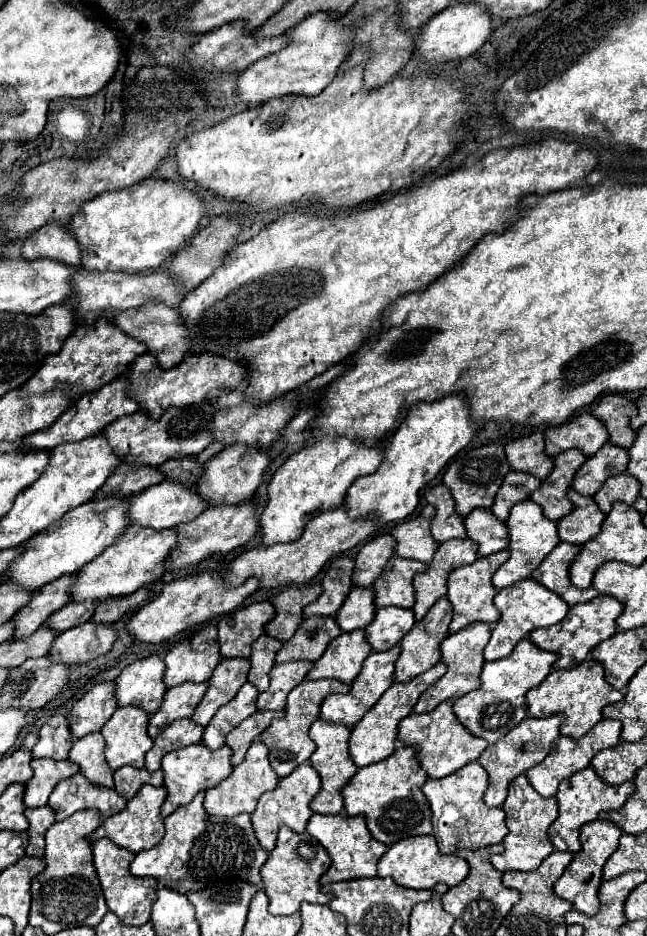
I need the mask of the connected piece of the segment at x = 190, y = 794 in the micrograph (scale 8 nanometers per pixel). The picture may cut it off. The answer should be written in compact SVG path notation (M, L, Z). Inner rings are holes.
M197 743L191 747L183 747L177 751L171 751L163 757L163 773L165 773L165 783L163 787L167 789L167 799L161 805L161 817L169 817L177 807L187 805L199 791L205 791L209 787L219 785L229 773L231 773L231 749L227 749L227 745L219 747L217 751L207 749L205 745Z

